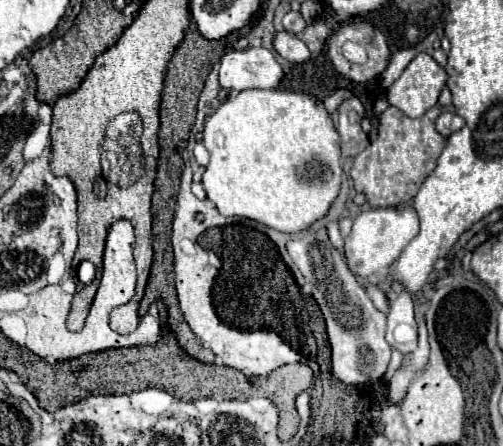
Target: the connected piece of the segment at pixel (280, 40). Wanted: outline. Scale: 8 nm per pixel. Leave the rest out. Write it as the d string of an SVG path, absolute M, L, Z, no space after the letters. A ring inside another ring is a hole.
M276 32L274 34L274 48L288 62L306 62L310 56L306 44L290 32Z

